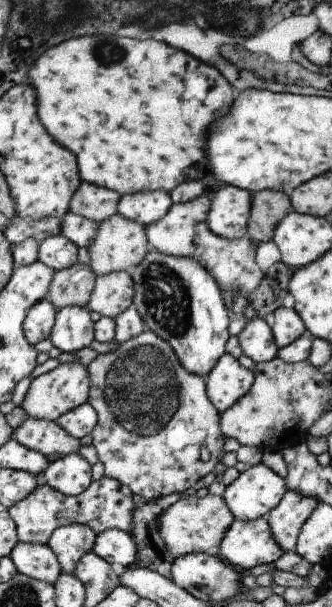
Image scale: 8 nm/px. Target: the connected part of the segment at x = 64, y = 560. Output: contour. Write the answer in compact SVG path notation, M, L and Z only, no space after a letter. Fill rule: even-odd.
M68 524L57 527L47 541L56 556L61 573L74 575L74 567L85 553L92 552L95 533L84 524Z

